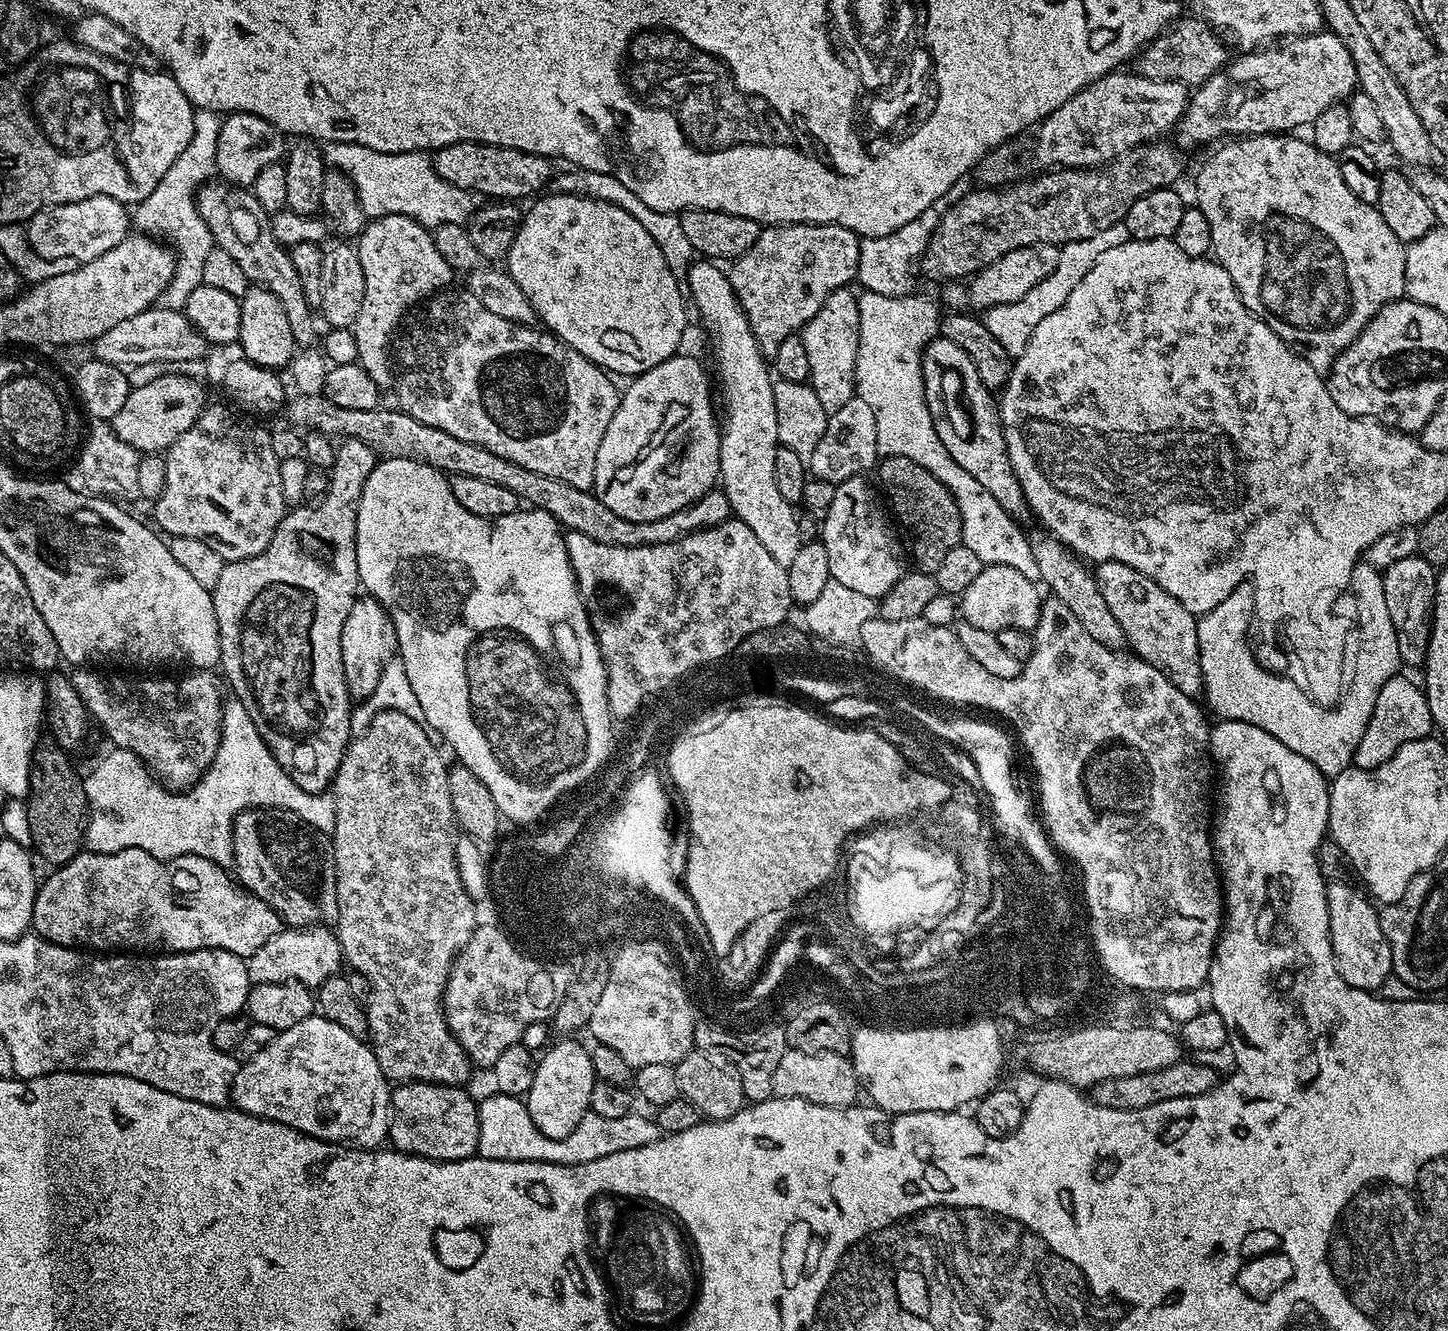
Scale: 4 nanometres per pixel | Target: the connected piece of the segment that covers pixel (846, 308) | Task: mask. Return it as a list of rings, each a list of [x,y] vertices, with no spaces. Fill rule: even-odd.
[[[851,287],[839,288],[822,302],[822,310],[802,329],[806,358],[810,362],[808,380],[822,406],[831,414],[842,410],[856,391],[856,359],[860,341],[858,296]]]

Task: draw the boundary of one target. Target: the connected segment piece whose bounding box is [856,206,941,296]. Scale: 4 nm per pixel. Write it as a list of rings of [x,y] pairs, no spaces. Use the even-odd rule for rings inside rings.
[[[933,206],[922,210],[914,222],[906,222],[894,234],[885,236],[870,236],[861,239],[858,254],[858,270],[856,280],[865,292],[886,294],[887,296],[907,296],[913,291],[912,283],[918,277],[918,265],[930,238],[940,221],[941,209]]]

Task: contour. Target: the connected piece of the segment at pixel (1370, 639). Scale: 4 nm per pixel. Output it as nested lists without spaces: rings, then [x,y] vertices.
[[[1367,562],[1356,564],[1352,571],[1350,592],[1360,592],[1360,596],[1364,596],[1364,625],[1359,628],[1363,639],[1364,672],[1360,672],[1356,685],[1349,688],[1343,700],[1332,707],[1317,704],[1304,689],[1288,679],[1287,675],[1269,672],[1267,668],[1263,668],[1253,649],[1252,652],[1248,649],[1248,627],[1253,627],[1256,611],[1256,593],[1251,583],[1245,582],[1237,586],[1230,594],[1230,598],[1226,598],[1226,602],[1218,602],[1214,610],[1205,612],[1196,621],[1196,637],[1204,679],[1202,696],[1203,699],[1208,699],[1208,704],[1217,712],[1217,717],[1220,720],[1237,720],[1250,722],[1250,726],[1262,726],[1266,734],[1274,734],[1274,738],[1278,738],[1278,742],[1284,743],[1285,746],[1290,746],[1294,754],[1310,758],[1310,762],[1318,766],[1323,776],[1329,778],[1337,776],[1355,761],[1358,742],[1362,742],[1362,734],[1366,734],[1370,714],[1374,714],[1374,702],[1378,702],[1378,690],[1382,690],[1382,686],[1386,686],[1390,677],[1397,675],[1402,668],[1398,634],[1390,622],[1390,609],[1386,606],[1386,594],[1382,590],[1381,569],[1370,566]]]

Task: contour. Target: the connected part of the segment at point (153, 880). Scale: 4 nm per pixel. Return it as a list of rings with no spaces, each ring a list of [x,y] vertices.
[[[137,848],[118,850],[117,852],[82,850],[73,860],[61,864],[49,872],[52,873],[45,880],[43,877],[42,883],[36,889],[31,931],[44,940],[49,940],[51,944],[61,944],[64,948],[77,950],[163,950],[168,954],[193,952],[203,948],[221,948],[230,954],[238,954],[247,958],[258,950],[262,950],[262,946],[266,946],[266,942],[270,942],[270,938],[274,938],[274,934],[282,927],[280,915],[262,898],[258,898],[254,893],[237,883],[227,867],[210,862],[201,856],[173,856],[171,860],[160,860],[154,854]]]

